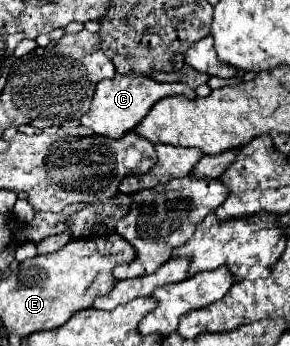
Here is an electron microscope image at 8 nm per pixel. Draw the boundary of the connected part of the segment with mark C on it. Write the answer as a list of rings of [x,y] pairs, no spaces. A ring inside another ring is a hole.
[[[115,75],[113,79],[103,79],[97,89],[95,95],[91,99],[91,107],[89,111],[81,117],[81,125],[91,127],[95,133],[111,137],[111,139],[119,139],[123,137],[127,131],[135,129],[139,125],[139,121],[147,115],[147,111],[165,97],[171,95],[185,95],[187,99],[195,99],[197,93],[183,85],[183,83],[159,83],[155,79],[145,79],[145,77],[131,77],[131,75]]]

